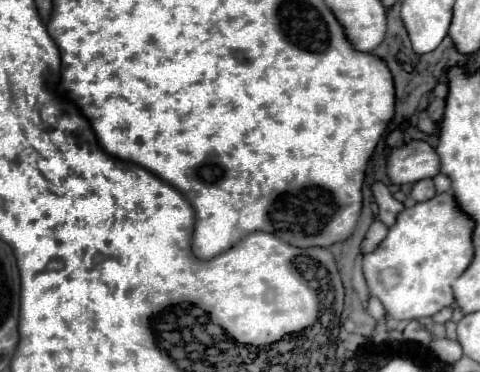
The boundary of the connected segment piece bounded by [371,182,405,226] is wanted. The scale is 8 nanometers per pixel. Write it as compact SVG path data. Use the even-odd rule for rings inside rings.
M375 182L375 184L371 186L371 192L373 192L373 198L375 198L377 206L379 206L379 220L381 220L385 226L393 226L397 214L399 214L405 206L391 196L389 188L387 188L383 182Z

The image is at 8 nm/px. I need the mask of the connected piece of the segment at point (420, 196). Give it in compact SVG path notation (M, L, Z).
M419 180L415 186L413 186L413 192L411 192L411 198L415 202L423 202L423 200L429 200L435 196L435 186L433 186L433 180Z

